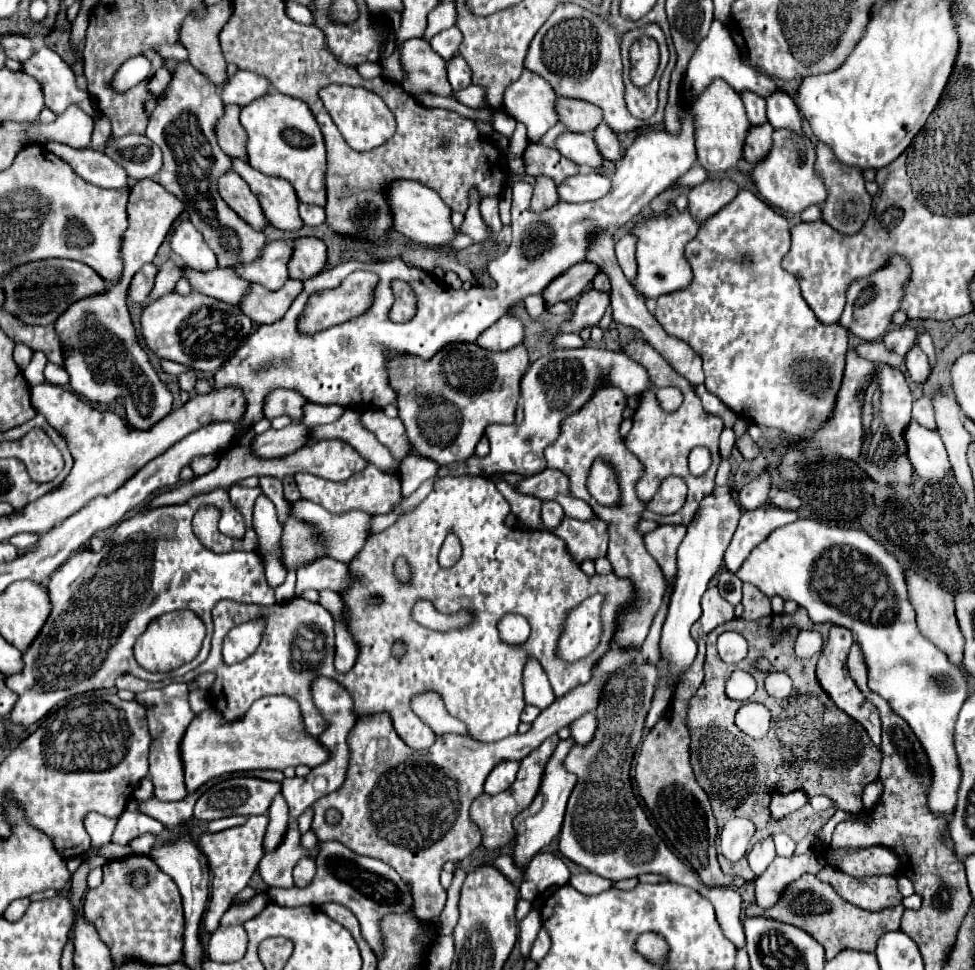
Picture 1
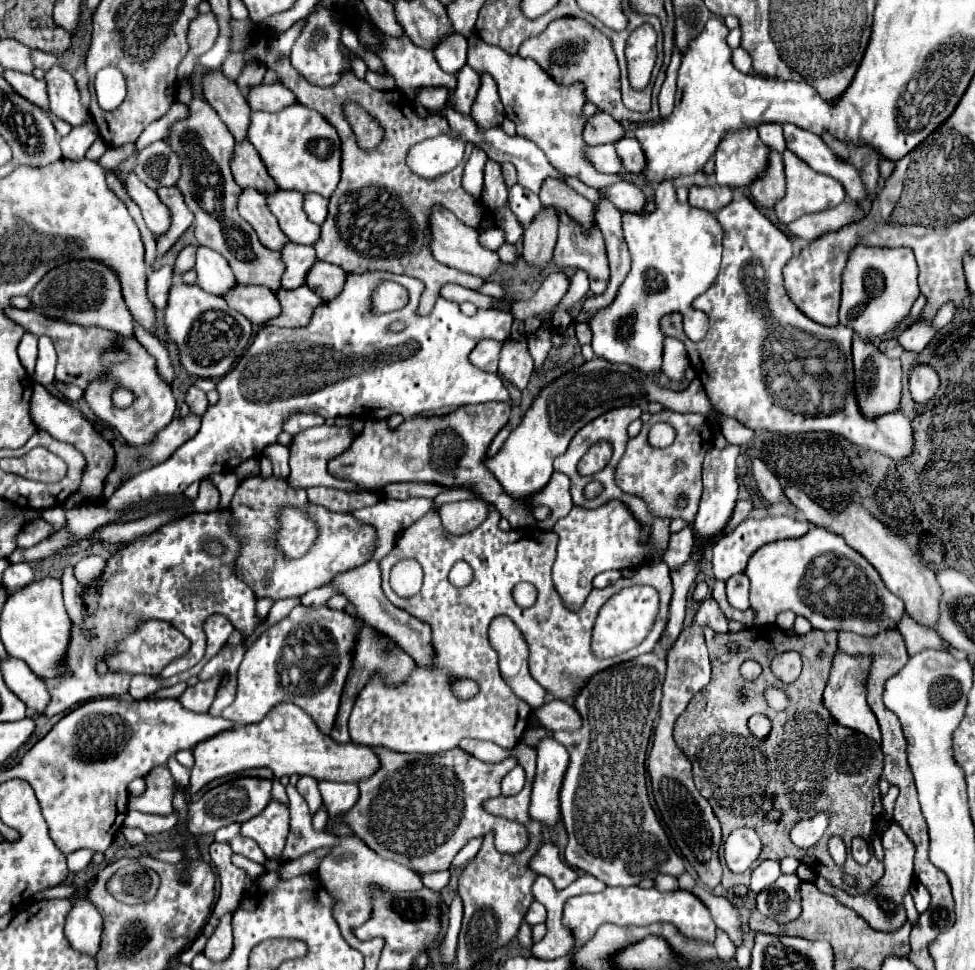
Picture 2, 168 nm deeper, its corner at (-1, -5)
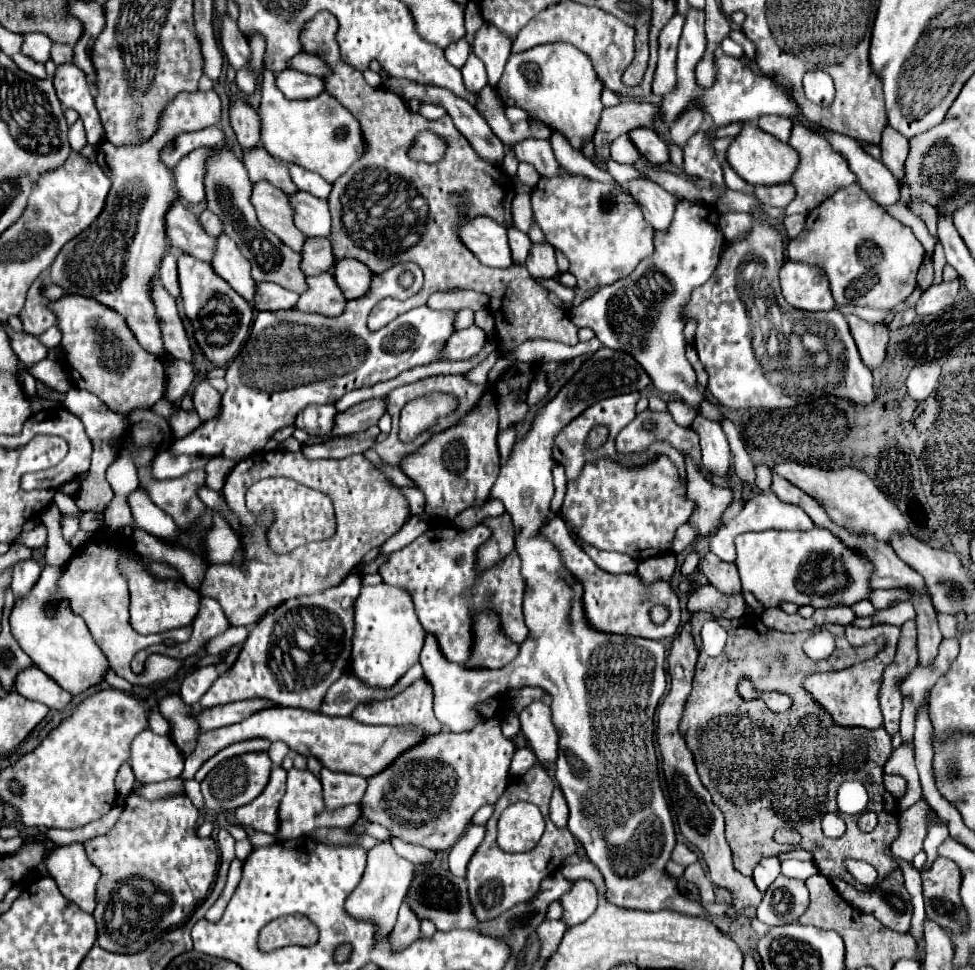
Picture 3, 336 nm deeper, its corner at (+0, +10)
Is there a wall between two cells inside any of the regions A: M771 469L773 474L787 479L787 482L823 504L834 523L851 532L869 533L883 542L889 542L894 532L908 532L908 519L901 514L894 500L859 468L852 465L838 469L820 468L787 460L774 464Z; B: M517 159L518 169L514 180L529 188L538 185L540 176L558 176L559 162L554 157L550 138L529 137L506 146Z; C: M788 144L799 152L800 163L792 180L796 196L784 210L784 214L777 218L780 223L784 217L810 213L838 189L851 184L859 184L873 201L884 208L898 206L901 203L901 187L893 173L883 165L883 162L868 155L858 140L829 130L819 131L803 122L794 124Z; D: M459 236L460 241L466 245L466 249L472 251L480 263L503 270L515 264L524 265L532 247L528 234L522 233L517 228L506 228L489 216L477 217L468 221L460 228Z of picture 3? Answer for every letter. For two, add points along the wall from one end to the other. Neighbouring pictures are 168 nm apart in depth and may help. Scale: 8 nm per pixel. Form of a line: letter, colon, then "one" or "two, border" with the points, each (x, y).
A: one
B: two, border (518, 162), (528, 162), (540, 175)
C: two, border (821, 131), (830, 145), (846, 160), (856, 176), (856, 183)
D: two, border (508, 228), (508, 244), (515, 263)

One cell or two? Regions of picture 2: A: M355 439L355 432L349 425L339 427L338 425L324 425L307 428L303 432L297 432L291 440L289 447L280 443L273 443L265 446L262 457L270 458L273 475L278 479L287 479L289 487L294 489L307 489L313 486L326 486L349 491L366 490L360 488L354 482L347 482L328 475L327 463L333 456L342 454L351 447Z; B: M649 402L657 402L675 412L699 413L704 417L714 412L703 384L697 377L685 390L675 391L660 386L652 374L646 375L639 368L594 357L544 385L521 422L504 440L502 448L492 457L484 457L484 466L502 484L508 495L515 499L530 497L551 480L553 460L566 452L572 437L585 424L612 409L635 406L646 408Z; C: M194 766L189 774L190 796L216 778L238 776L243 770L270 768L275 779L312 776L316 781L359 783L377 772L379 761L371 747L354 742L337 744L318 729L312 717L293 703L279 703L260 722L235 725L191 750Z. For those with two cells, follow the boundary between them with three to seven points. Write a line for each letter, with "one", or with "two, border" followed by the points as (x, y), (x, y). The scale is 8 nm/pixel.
A: two, border (289, 447), (289, 473), (286, 476), (287, 478)
B: one
C: one

